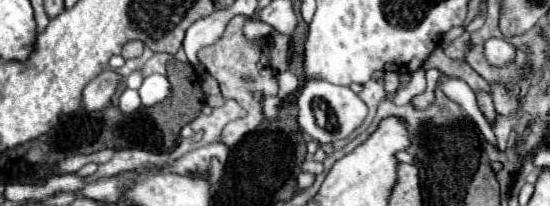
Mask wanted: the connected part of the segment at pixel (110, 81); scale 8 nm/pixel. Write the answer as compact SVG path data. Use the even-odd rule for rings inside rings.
M112 69L102 71L96 79L92 79L84 91L82 91L82 109L86 113L94 113L94 111L104 111L110 101L112 95L116 93L118 85L124 81L124 77Z

